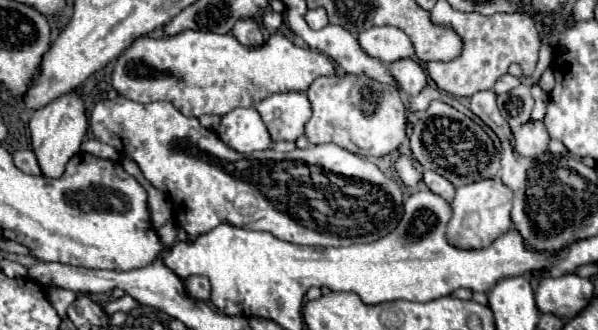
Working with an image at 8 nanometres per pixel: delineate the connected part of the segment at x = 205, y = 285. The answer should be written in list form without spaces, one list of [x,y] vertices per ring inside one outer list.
[[[188,276],[184,280],[184,284],[186,284],[186,290],[188,290],[188,294],[192,298],[196,298],[196,300],[210,300],[212,288],[210,288],[210,280],[206,280],[204,276]]]

